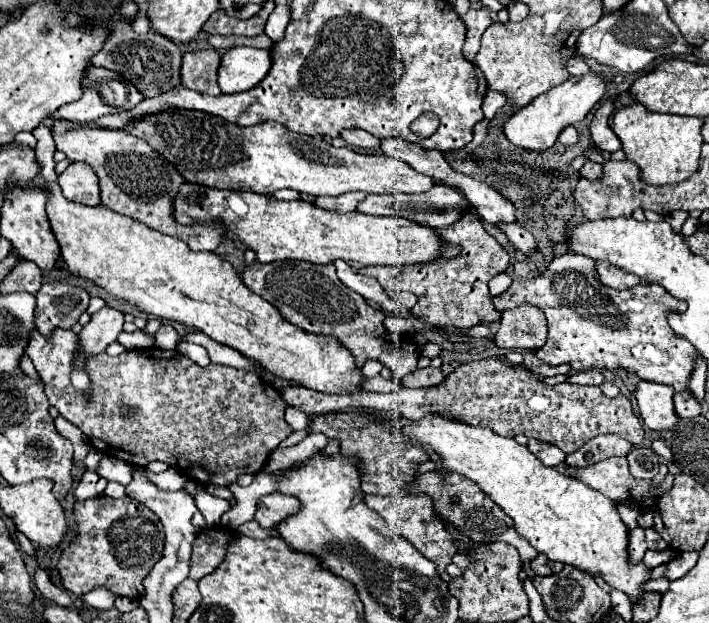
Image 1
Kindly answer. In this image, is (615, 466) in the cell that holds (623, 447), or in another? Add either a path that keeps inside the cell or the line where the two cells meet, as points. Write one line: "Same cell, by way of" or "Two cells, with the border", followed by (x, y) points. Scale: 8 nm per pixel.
Two cells, with the border (564, 466), (583, 469), (600, 461), (606, 461), (610, 457), (626, 457)

